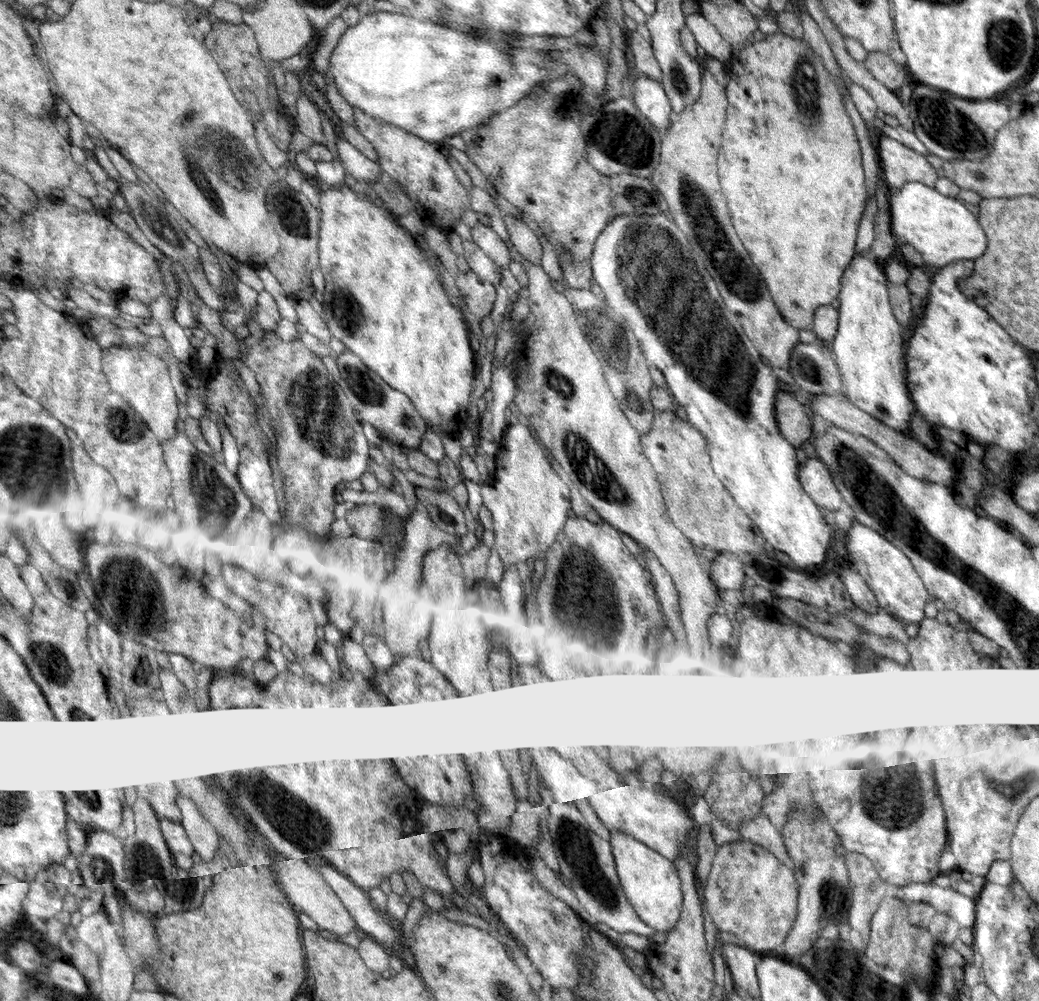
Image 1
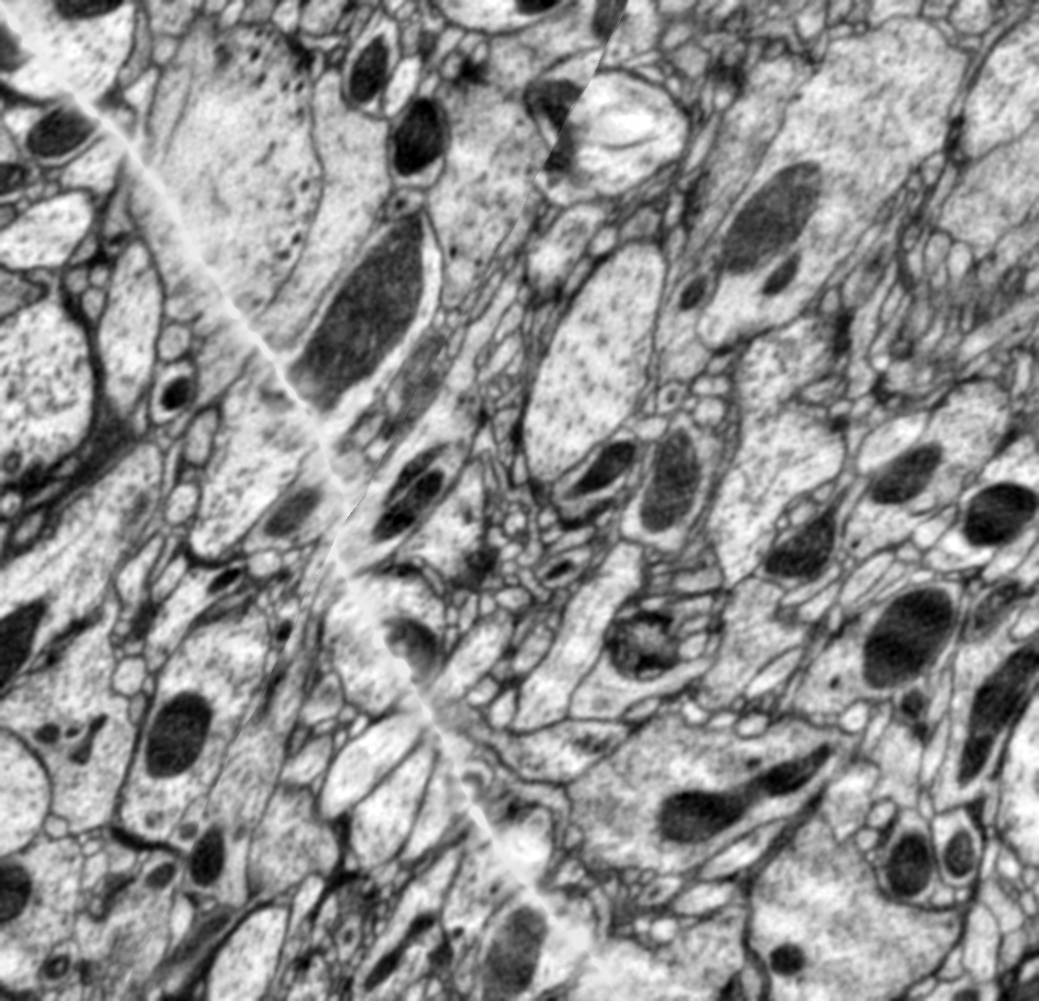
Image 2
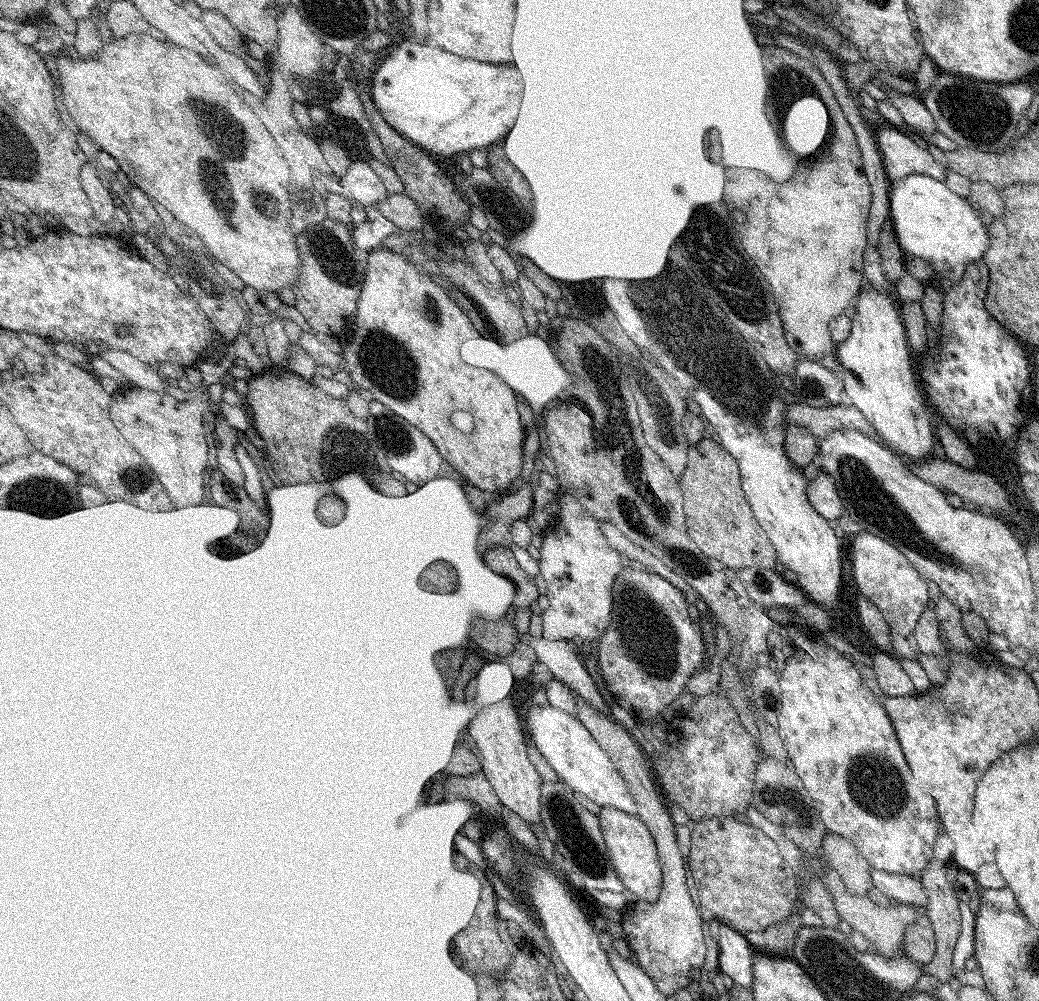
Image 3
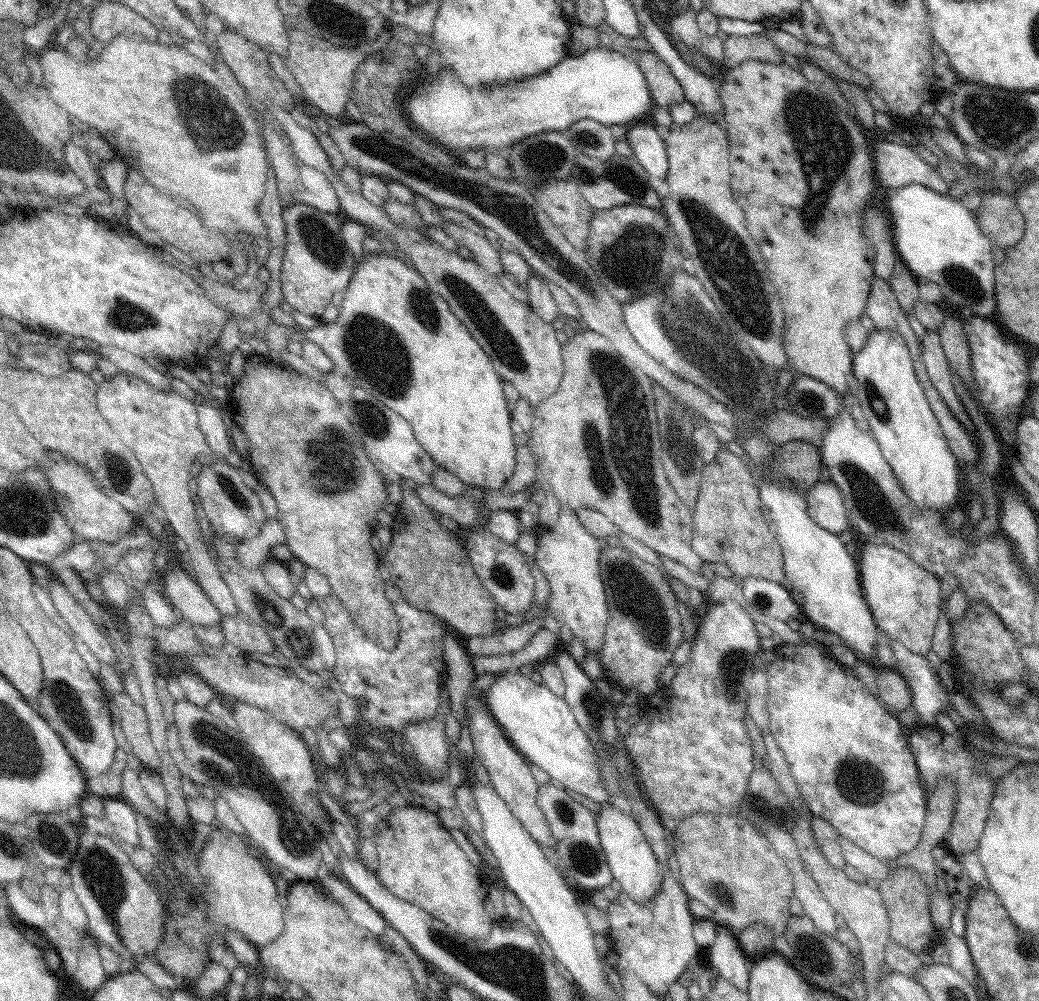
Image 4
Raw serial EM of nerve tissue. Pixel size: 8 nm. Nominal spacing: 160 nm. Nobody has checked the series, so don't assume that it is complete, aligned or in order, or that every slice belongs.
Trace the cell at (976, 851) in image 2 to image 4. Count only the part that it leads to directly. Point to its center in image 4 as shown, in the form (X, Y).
(120, 819)

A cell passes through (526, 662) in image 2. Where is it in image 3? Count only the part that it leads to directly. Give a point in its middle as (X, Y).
(432, 576)

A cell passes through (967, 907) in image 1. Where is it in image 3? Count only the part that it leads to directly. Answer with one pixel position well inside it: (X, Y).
(906, 890)

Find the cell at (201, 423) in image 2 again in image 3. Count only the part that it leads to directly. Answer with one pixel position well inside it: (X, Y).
(801, 444)

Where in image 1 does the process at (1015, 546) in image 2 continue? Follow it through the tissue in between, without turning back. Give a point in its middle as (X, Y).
(62, 545)

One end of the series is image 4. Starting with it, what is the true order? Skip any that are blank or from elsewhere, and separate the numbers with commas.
4, 3, 1, 2

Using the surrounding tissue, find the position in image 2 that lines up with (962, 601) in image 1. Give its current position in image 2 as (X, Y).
(72, 611)

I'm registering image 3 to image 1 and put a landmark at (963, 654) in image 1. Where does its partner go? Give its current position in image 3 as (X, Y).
(964, 648)

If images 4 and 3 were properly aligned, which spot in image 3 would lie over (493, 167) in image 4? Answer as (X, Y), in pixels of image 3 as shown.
(480, 154)

